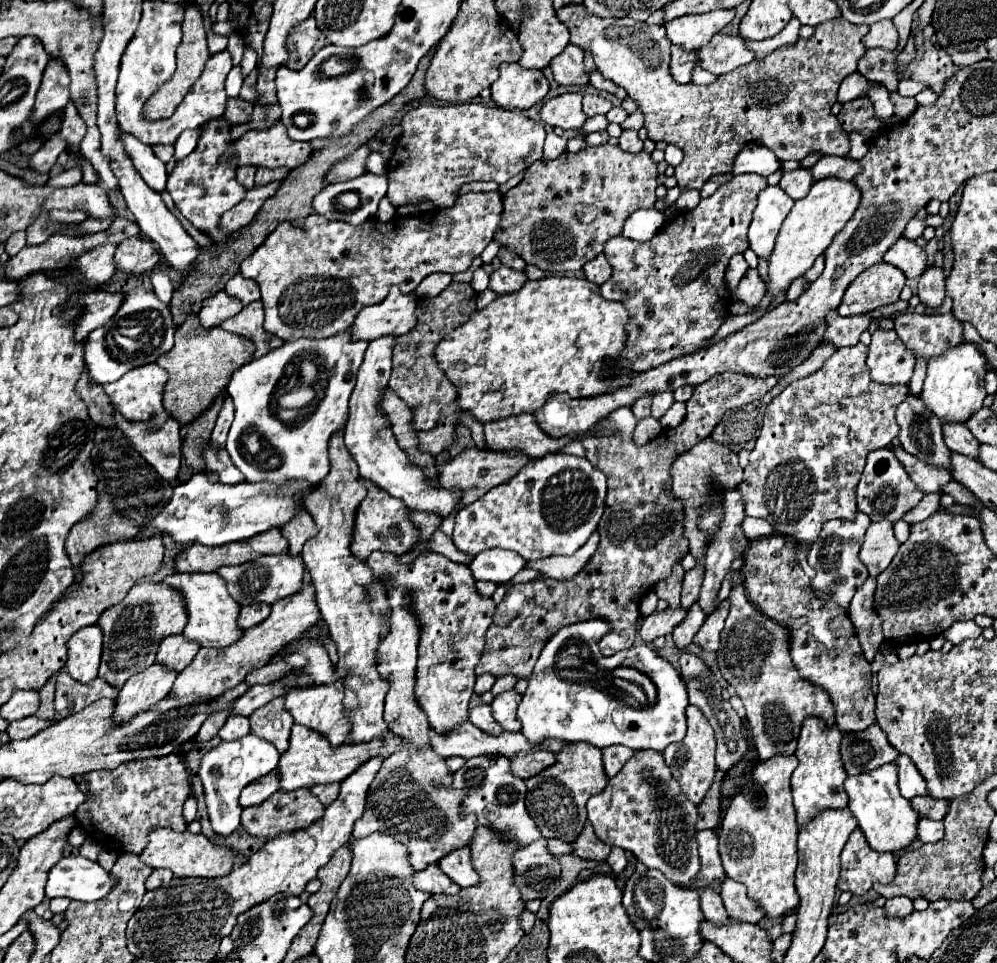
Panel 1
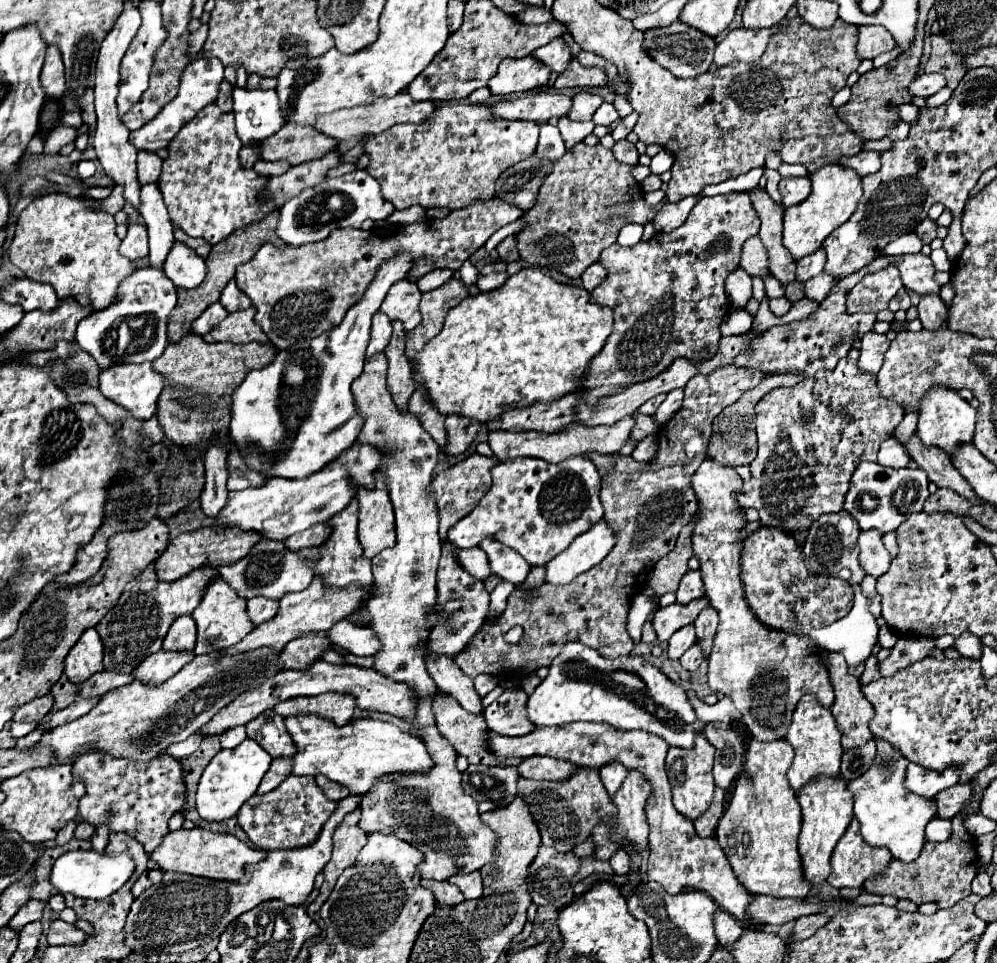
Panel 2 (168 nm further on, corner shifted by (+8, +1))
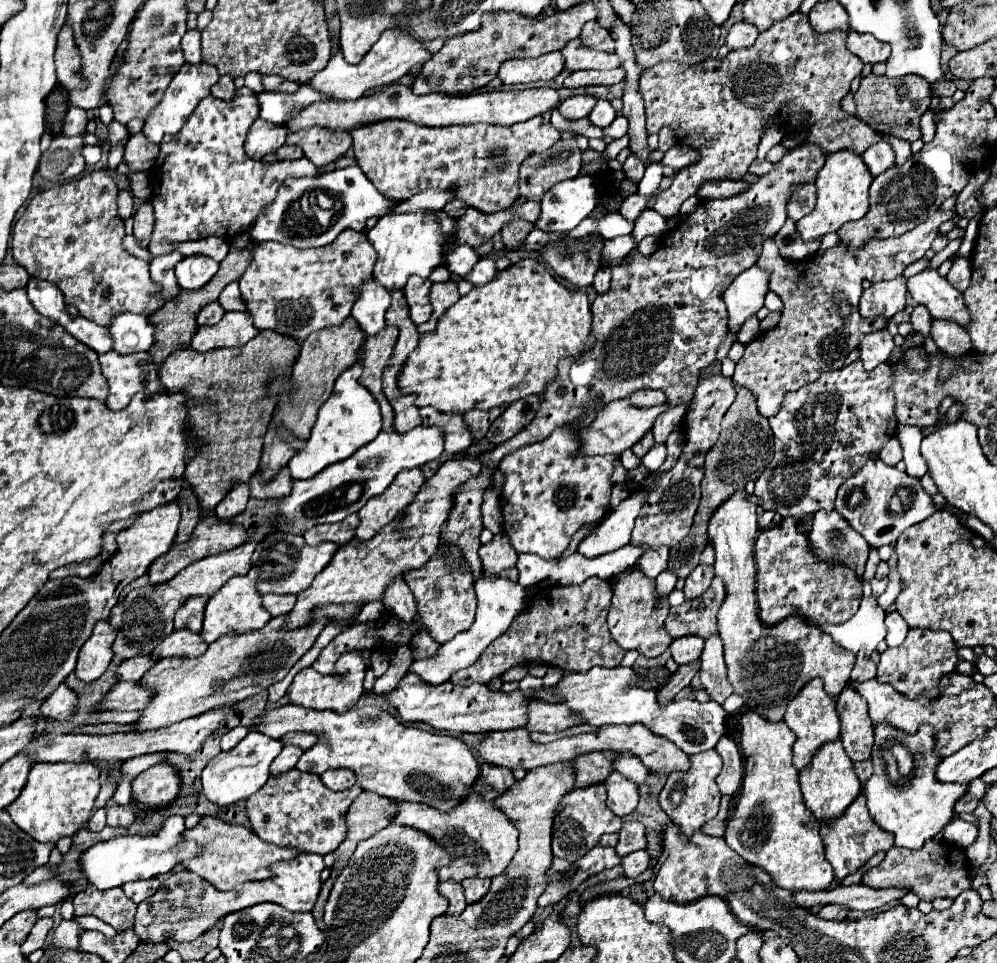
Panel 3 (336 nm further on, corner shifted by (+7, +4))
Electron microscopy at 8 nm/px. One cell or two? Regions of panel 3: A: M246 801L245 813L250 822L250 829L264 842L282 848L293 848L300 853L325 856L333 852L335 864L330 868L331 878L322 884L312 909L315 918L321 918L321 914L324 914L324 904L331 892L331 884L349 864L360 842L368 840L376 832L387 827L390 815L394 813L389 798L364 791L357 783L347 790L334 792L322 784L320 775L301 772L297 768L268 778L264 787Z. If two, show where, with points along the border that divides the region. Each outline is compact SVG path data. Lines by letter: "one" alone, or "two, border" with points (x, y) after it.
A: two, border (363, 790), (344, 813), (347, 832), (345, 838), (332, 851)

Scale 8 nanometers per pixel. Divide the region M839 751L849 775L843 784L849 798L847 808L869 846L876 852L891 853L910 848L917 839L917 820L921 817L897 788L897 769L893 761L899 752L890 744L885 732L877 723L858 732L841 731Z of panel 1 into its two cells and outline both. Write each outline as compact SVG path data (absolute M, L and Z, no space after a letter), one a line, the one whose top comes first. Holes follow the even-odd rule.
M877 723L858 732L841 731L839 751L848 775L860 774L893 763L899 755Z
M894 763L884 764L866 772L849 775L844 782L849 801L847 808L856 820L869 846L876 852L897 852L910 848L917 839L917 820L921 817L903 798L897 788L897 769Z

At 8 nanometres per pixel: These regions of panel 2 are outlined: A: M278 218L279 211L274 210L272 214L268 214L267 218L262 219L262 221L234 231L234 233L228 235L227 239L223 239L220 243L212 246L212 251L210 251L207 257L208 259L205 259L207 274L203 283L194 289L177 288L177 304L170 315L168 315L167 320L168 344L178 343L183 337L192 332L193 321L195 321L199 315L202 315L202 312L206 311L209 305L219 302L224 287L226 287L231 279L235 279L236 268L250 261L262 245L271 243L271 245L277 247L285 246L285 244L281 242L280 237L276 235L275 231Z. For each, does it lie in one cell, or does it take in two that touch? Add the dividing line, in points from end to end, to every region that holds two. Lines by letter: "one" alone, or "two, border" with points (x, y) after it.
A: one

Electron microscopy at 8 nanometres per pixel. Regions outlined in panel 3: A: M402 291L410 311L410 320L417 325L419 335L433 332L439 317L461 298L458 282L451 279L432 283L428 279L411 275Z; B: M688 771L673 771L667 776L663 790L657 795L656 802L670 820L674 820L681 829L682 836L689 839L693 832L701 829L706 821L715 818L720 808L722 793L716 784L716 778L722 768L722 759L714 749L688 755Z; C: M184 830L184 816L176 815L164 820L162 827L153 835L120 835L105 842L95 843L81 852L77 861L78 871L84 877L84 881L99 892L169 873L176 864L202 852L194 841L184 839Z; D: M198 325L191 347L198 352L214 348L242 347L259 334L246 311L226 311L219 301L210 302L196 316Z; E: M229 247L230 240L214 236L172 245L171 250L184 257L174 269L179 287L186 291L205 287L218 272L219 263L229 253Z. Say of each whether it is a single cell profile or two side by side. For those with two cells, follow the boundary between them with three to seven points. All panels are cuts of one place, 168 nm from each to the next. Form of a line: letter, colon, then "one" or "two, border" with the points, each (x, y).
A: two, border (432, 283), (428, 293), (428, 300), (431, 306), (430, 315), (425, 321), (417, 325)
B: one
C: one
D: two, border (225, 310), (217, 323), (198, 327)
E: two, border (183, 256), (199, 253), (209, 255), (219, 262)

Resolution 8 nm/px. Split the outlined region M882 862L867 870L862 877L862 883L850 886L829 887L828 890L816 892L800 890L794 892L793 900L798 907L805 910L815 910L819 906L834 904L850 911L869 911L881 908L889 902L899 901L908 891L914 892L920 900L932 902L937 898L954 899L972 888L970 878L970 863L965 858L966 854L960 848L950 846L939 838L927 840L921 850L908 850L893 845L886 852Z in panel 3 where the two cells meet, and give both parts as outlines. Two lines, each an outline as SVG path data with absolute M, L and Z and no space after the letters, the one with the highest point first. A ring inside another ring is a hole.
M939 838L927 840L921 850L908 850L893 845L886 852L882 862L867 870L862 877L862 884L869 888L901 888L914 892L920 900L932 902L937 898L954 899L972 888L970 863L960 848L950 846Z
M865 884L850 886L829 887L828 890L816 892L800 890L794 892L793 900L798 907L805 910L815 910L819 906L834 904L850 911L869 911L874 908L881 908L889 902L899 901L906 893L907 889L901 888L869 888Z

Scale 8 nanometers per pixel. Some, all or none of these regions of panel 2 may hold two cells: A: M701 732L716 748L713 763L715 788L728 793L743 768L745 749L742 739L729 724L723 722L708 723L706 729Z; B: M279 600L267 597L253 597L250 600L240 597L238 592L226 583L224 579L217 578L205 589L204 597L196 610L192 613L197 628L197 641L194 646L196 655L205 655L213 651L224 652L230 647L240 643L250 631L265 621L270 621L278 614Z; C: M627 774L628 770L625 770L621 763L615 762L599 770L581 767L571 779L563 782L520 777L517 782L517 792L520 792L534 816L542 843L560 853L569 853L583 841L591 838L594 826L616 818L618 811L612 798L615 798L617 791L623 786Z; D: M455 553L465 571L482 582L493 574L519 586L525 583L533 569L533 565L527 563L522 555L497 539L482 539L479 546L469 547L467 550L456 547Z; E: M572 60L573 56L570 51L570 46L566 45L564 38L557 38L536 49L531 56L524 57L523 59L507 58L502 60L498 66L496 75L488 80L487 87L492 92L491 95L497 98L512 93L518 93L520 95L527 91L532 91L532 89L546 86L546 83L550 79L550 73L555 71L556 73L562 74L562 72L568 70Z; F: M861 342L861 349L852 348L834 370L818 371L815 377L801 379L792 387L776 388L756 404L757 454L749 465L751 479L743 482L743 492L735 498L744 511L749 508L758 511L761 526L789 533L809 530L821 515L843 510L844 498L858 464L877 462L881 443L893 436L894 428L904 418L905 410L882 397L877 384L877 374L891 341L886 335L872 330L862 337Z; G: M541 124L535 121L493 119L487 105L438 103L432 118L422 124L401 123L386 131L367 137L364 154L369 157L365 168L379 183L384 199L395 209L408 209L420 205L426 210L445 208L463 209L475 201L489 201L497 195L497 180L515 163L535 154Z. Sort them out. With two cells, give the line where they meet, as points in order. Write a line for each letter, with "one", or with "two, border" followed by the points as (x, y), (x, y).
A: one
B: two, border (247, 600), (247, 616), (256, 625)
C: two, border (599, 770), (600, 781), (604, 790), (611, 798)
D: two, border (478, 546), (487, 556), (489, 567), (493, 573)
E: two, border (530, 56), (541, 60), (553, 71)
F: two, border (859, 350), (857, 365), (862, 370), (876, 375)
G: one

